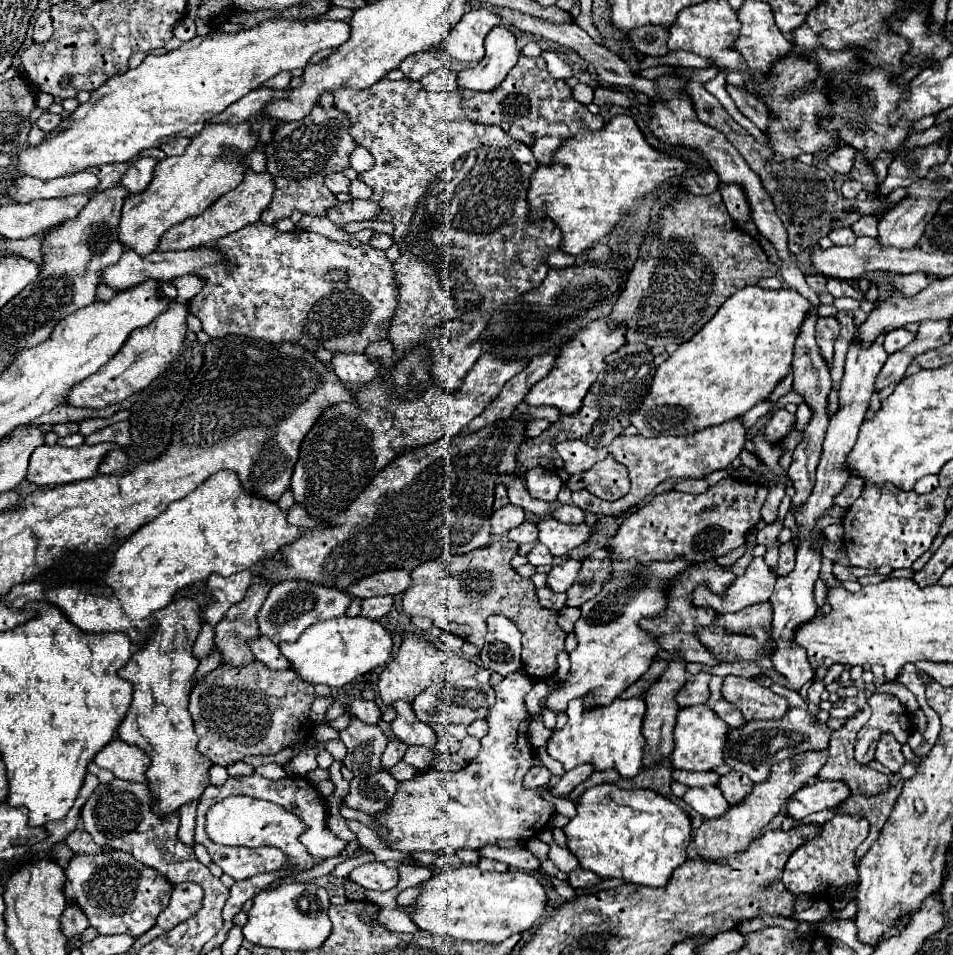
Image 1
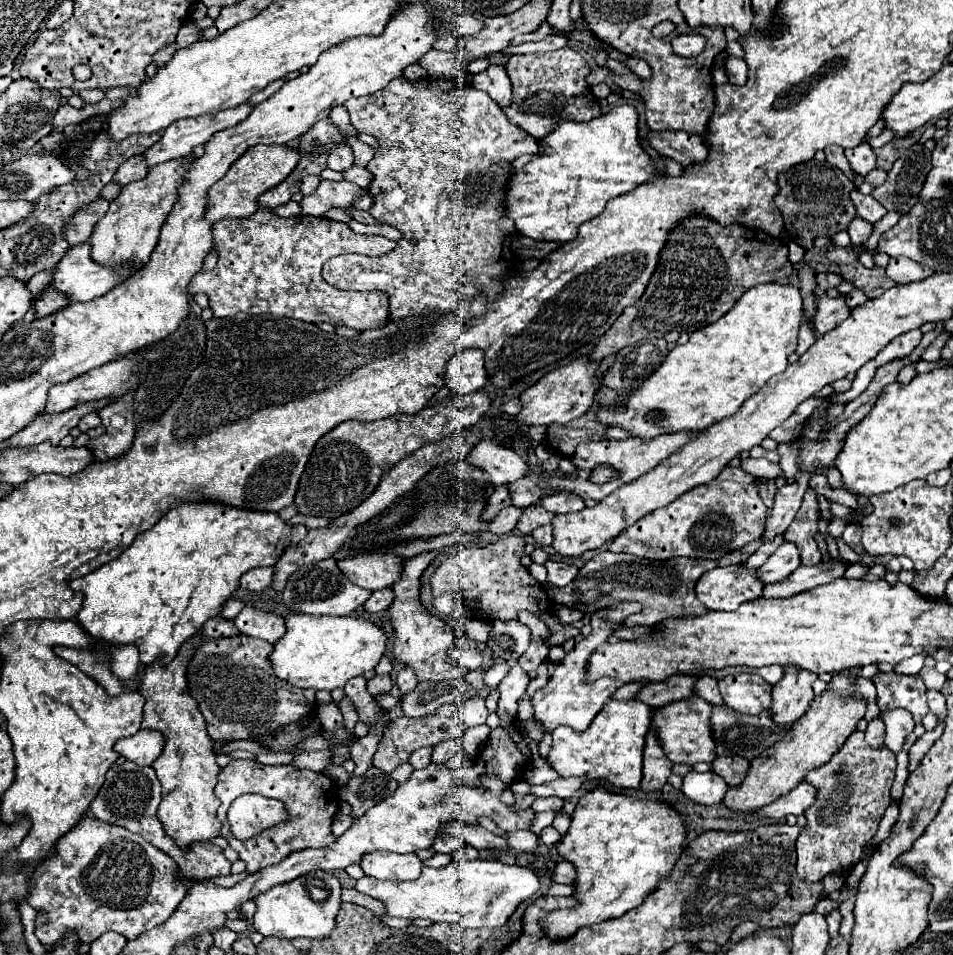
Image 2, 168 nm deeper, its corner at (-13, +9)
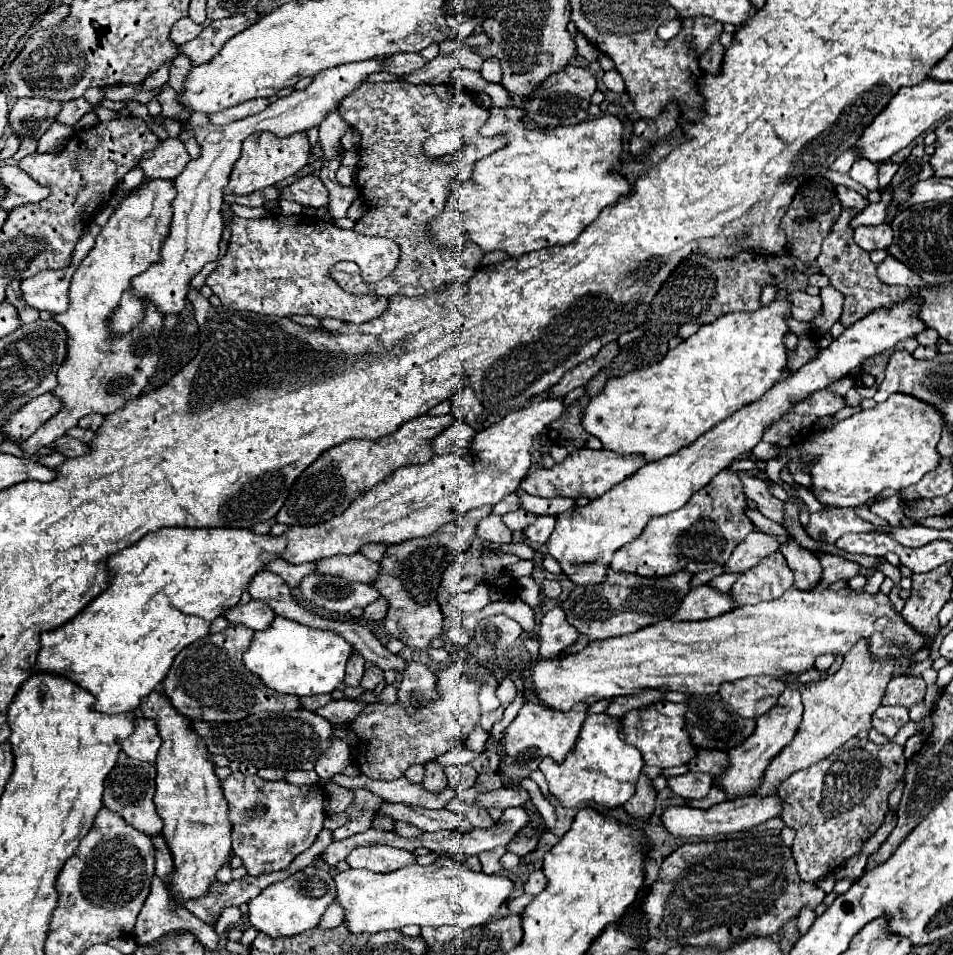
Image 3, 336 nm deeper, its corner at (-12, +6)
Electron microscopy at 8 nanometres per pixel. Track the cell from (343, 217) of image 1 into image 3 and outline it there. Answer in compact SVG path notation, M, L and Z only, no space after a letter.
M300 176L290 186L284 186L280 190L280 198L312 208L322 208L328 204L326 188L318 176Z

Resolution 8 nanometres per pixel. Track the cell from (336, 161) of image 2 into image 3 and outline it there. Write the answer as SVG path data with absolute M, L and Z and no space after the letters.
M332 110L326 114L326 118L320 124L320 144L324 150L324 158L332 158L334 154L338 154L336 148L340 148L340 138L344 136L344 132L348 130L348 124L340 118L338 110Z

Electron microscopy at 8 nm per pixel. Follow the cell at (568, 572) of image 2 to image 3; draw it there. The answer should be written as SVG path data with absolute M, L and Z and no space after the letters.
M544 580L544 582L542 582L542 594L544 594L546 598L554 600L554 598L560 596L560 592L562 592L562 588L560 588L560 582L558 582L558 580Z

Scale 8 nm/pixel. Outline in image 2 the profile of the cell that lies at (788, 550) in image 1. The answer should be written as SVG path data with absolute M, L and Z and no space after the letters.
M785 541L767 559L767 563L763 567L759 567L759 577L763 579L763 583L775 583L775 581L791 575L799 565L801 565L801 557L799 557L799 551L797 551L795 543Z

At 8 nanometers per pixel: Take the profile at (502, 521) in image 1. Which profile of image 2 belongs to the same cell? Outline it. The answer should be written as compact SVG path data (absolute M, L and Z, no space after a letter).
M509 505L507 509L503 509L503 511L491 521L489 531L495 533L495 535L505 535L505 533L509 533L511 529L515 529L517 519L519 519L523 513L525 513L525 509L515 507L515 505Z

